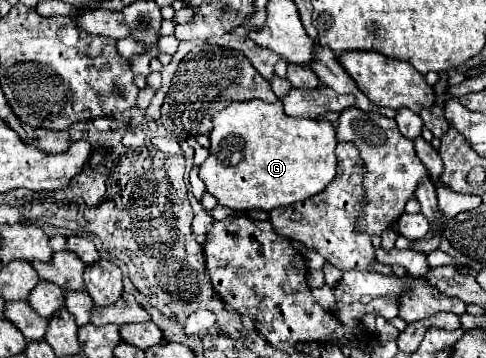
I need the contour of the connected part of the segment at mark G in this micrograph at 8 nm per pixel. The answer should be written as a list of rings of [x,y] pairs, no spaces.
[[[251,99],[243,103],[231,103],[213,117],[213,131],[209,135],[209,157],[201,165],[199,177],[203,179],[207,191],[217,199],[217,203],[233,211],[263,209],[271,211],[277,207],[291,205],[295,201],[305,201],[319,191],[323,191],[335,177],[337,157],[335,157],[335,127],[331,121],[315,121],[305,117],[291,117],[283,111],[283,103],[267,103],[261,99]]]

